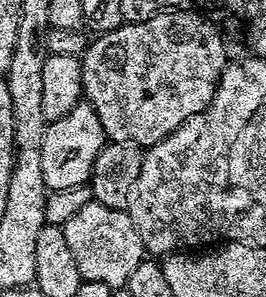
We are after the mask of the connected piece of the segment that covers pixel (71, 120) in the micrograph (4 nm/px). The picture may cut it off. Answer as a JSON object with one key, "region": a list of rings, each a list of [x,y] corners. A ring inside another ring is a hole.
{"region":[[[81,102],[66,114],[66,118],[51,121],[42,138],[42,178],[49,192],[62,192],[85,187],[92,179],[92,167],[100,151],[106,147],[106,137],[98,116],[86,102]]]}

